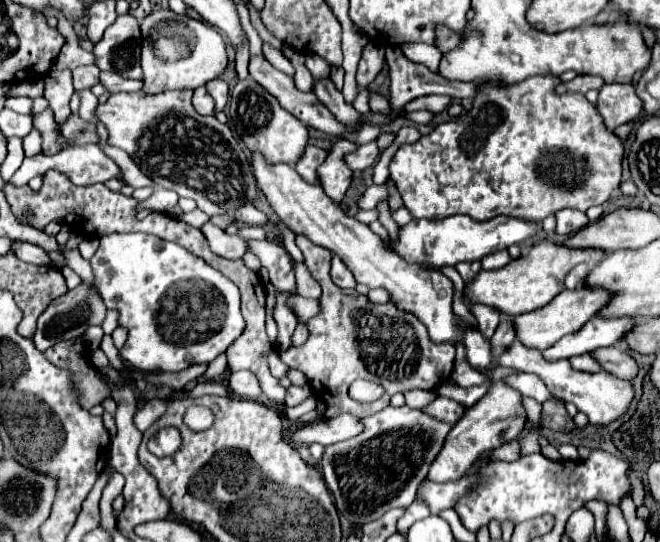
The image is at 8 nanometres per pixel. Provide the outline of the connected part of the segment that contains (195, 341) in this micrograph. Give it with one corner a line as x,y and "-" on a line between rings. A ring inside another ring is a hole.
112,233
100,237
100,247
90,259
94,287
108,309
120,313
120,325
128,327
128,341
120,357
142,371
182,371
194,363
210,363
228,349
244,331
238,287
218,269
204,263
176,243
162,241
148,233

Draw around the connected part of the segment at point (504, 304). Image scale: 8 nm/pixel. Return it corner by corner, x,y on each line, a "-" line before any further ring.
538,241
532,245
528,255
512,259
508,265
492,271
480,271
470,283
464,287
464,301
476,305
488,305
504,315
520,315
524,311
532,311
536,307
544,307
544,303
550,303
562,289
564,289
564,277
566,273
578,265
578,263
598,263
600,261
598,251
588,249
568,249
560,243
550,241

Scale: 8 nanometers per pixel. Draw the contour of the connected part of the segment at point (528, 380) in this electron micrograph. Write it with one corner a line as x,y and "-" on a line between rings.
532,373
510,375
510,377
504,379
504,383
508,383
514,389
520,389
520,393
524,397
532,397
538,403
544,403
544,401
562,401
558,397
552,397
552,393
548,393
548,389
544,387
544,383
536,375
532,375

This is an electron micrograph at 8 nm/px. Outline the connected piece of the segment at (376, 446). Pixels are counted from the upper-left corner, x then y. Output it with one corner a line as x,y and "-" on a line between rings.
388,405
380,413
364,419
364,431
356,439
348,439
344,443
336,443
324,451
324,481
334,495
338,511
350,519
354,525
364,525
380,519
388,509
394,507
410,507
416,497
418,483
428,475
430,463
436,459
440,449
444,447
444,439
448,431
454,427
444,421
436,421
428,413
420,409
392,407

